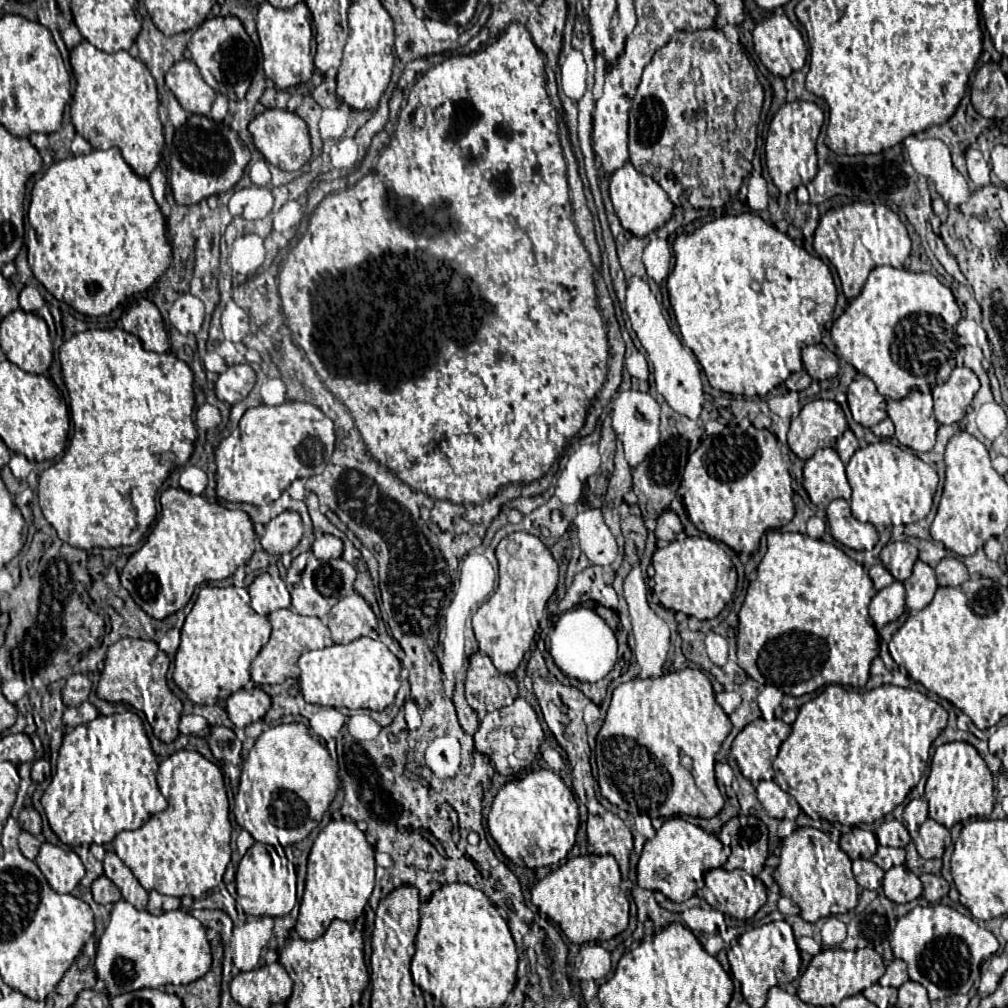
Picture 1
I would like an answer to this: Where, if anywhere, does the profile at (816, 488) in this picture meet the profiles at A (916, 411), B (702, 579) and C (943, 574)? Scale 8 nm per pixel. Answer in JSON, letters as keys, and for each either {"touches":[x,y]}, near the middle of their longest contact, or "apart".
{"A":"apart","B":"apart","C":"apart"}

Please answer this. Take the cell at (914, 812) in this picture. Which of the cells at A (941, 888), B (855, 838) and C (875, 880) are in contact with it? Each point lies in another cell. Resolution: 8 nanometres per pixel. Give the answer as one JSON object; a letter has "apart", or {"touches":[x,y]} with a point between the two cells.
{"A":"apart","B":"apart","C":"apart"}

